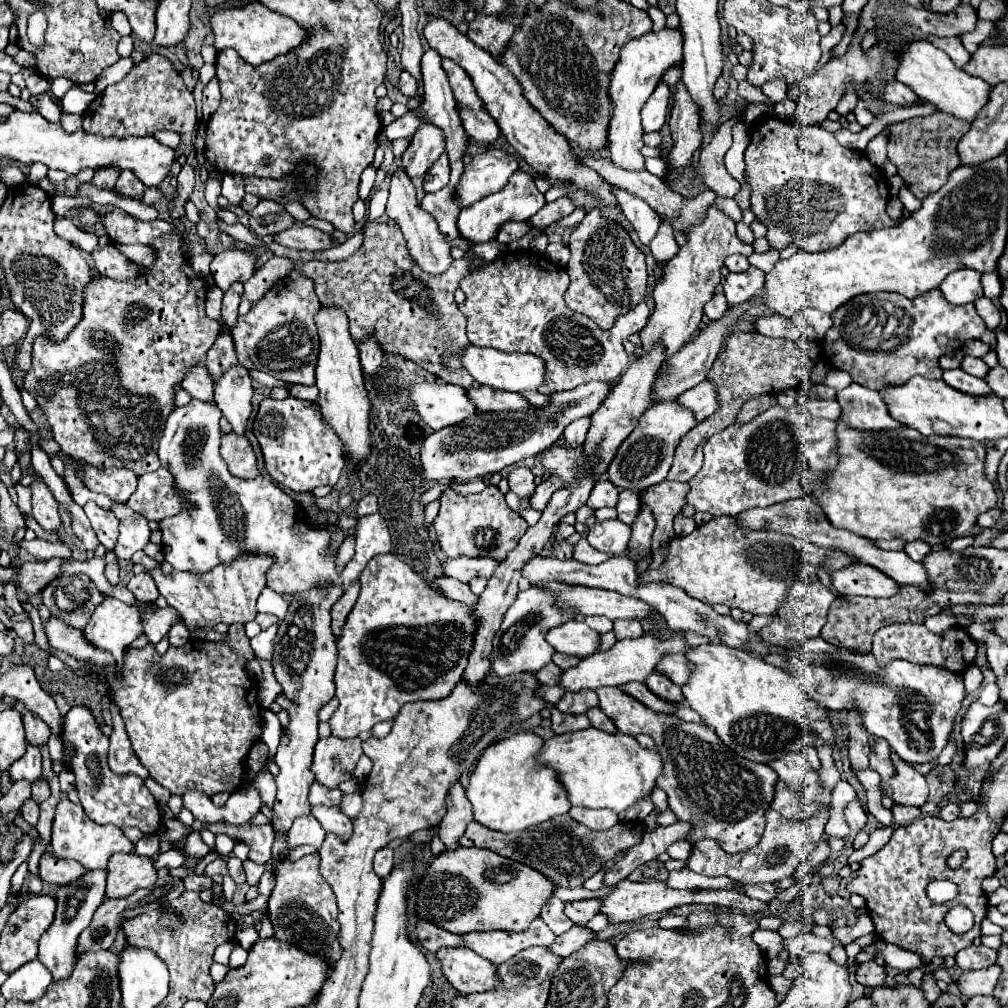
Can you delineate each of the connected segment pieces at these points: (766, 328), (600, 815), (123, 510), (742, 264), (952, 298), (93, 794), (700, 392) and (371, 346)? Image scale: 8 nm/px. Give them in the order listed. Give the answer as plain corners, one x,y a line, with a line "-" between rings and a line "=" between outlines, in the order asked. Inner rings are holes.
781,315
759,317
755,321
755,331
765,337
785,337
791,341
799,341
799,337
801,337
797,327
787,317
781,317
=
571,807
569,815
579,821
581,825
589,827
591,831
607,831
615,825
619,825
619,817
609,809
583,809
583,807
=
113,503
111,511
119,519
119,539
115,545
115,555
121,559
131,559
135,551
141,551
149,543
149,521
125,503
=
735,253
735,255
729,255
727,259
725,259
725,265
729,267
729,271
745,271
747,267
749,267
749,259
745,257
745,255
741,255
741,253
=
961,269
953,271
953,275
947,275
941,283
943,297
953,305
963,305
977,301
983,297
983,285
981,285
981,273
973,269
=
73,705
65,717
63,739
71,747
67,767
75,773
75,789
79,793
81,807
95,823
111,823
117,827
137,827
143,833
155,833
161,825
161,811
155,797
137,775
117,777
107,765
109,737
103,735
97,719
85,705
=
709,379
701,381
693,389
679,395
679,403
685,403
685,407
693,409
699,421
707,419
719,409
719,397
717,397
717,385
=
369,341
369,343
363,343
363,345
359,347
359,357
361,357
363,373
365,373
365,375
375,375
377,369
381,367
383,351
377,347
375,341

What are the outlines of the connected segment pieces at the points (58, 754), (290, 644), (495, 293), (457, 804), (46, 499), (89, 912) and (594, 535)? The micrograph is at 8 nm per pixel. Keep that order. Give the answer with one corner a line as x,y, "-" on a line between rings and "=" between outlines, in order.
51,735
48,740
49,753
52,761
61,760
62,754
62,742
60,735
=
329,587
329,591
305,591
297,599
291,599
289,613
279,627
275,641
275,677
285,687
285,697
295,701
297,707
289,709
291,721
285,727
285,737
275,753
275,763
279,767
277,783
277,799
273,803
273,827
275,827
275,843
273,855
289,853
289,829
293,821
301,815
311,815
309,805
309,789
315,783
313,773
309,771
313,759
313,747
317,743
317,711
329,701
335,693
333,687
333,667
335,667
335,637
331,633
331,607
343,595
337,587
=
537,251
503,253
495,261
479,263
469,269
469,273
461,279
459,287
467,295
465,303
459,305
459,309
467,317
469,341
477,347
493,347
497,351
511,351
511,353
523,351
543,357
547,363
547,377
545,377
546,384
539,387
539,392
547,395
575,389
577,385
589,381
603,381
603,383
617,381
629,363
629,355
623,349
623,339
627,339
633,333
639,333
649,319
649,307
645,303
639,303
633,309
629,309
625,315
619,315
611,329
601,329
589,317
567,307
563,299
565,291
569,289
567,271
=
455,783
453,791
449,791
449,801
447,801
447,815
439,823
439,839
445,843
447,849
457,849
461,847
461,837
465,835
467,825
473,821
471,815
471,803
465,797
465,789
461,783
=
37,477
31,483
31,493
33,493
33,517
37,519
37,523
47,531
57,531
57,527
61,523
59,507
57,507
53,493
43,483
43,479
=
87,871
83,879
77,883
69,883
69,887
59,887
55,899
57,899
57,915
49,931
41,937
39,943
39,961
49,969
53,975
53,981
65,981
71,977
75,965
77,965
77,939
83,929
89,927
95,909
101,905
105,897
105,875
107,871
=
611,519
611,521
597,521
589,529
587,541
597,551
605,551
605,553
613,553
613,555
625,555
629,535
631,535
629,525
625,525
619,519

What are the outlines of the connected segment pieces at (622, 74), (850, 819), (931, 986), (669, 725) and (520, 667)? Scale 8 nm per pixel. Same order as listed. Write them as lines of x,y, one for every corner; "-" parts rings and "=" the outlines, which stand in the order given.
661,29
657,33
645,33
637,39
631,39
621,47
621,55
617,67
613,69
611,79
611,99
615,105
615,113
609,125
609,151
611,161
627,171
643,171
645,157
641,155
643,143
643,127
641,127
641,107
655,91
655,85
661,81
667,69
679,65
683,61
683,33
681,29
=
851,801
847,805
845,817
847,817
847,823
853,831
863,831
865,825
867,825
867,813
861,809
861,805
857,801
=
925,973
923,983
921,983
921,989
923,989
923,993
925,993
925,999
927,999
931,1005
933,1005
933,1003
939,999
939,995
941,995
941,989
937,987
937,983
935,983
935,979
933,979
931,973
=
601,687
601,689
597,689
597,695
599,695
601,711
617,725
617,729
621,733
625,733
625,735
647,733
655,739
657,751
661,753
663,763
665,763
665,775
661,779
657,779
657,787
661,787
667,793
671,811
681,821
693,823
695,831
693,831
693,835
689,835
689,839
687,839
689,843
695,843
697,839
703,839
703,837
715,837
715,839
719,839
721,847
725,847
725,851
737,853
737,851
751,849
761,839
763,829
765,829
765,811
773,803
775,783
779,781
777,773
769,765
739,757
715,733
709,733
709,729
705,725
685,723
683,719
679,719
675,715
667,715
667,713
655,713
649,707
645,707
643,703
639,703
637,699
633,699
631,695
627,695
625,691
621,691
619,687
=
529,587
517,595
517,601
505,613
505,619
493,639
493,653
491,653
491,669
499,675
511,675
517,671
539,671
547,663
551,663
553,647
547,643
545,635
549,629
557,627
559,623
567,623
569,619
583,619
573,607
557,607
557,593
543,589
543,587

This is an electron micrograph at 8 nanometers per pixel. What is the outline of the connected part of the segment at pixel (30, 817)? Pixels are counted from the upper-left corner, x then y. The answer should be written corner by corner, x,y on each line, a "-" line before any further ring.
33,799
25,801
25,805
21,807
21,813
23,813
23,817
25,817
27,823
37,825
37,821
39,821
39,805

